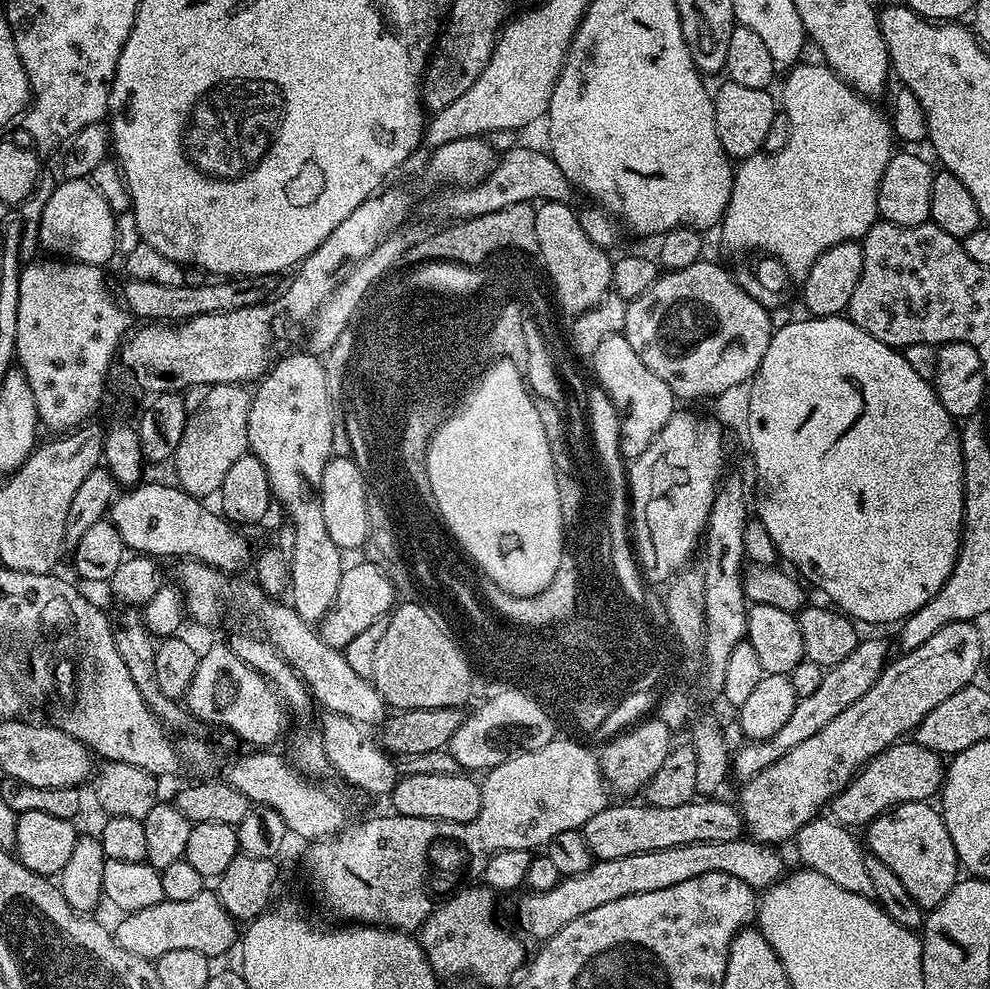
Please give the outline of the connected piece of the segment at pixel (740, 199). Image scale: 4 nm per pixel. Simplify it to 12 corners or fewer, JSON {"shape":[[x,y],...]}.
{"shape":[[827,64],[735,165],[718,233],[803,278],[876,223],[887,115]]}

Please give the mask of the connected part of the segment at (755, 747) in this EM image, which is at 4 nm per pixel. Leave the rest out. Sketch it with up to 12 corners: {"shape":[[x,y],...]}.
{"shape":[[861,639],[768,740],[753,740],[734,772],[749,780],[858,702],[889,663]]}

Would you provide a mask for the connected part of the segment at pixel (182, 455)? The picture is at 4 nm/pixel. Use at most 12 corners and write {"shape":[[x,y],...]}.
{"shape":[[211,385],[172,459],[196,499],[247,455],[249,389]]}

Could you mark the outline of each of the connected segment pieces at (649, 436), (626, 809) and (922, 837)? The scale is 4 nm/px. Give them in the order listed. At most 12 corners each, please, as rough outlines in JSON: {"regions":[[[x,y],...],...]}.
{"regions":[[[622,334],[595,365],[634,461],[677,411]],[[609,803],[584,824],[596,860],[739,840],[740,809]],[[928,802],[866,828],[867,851],[910,898],[938,906],[958,879],[954,842]]]}

